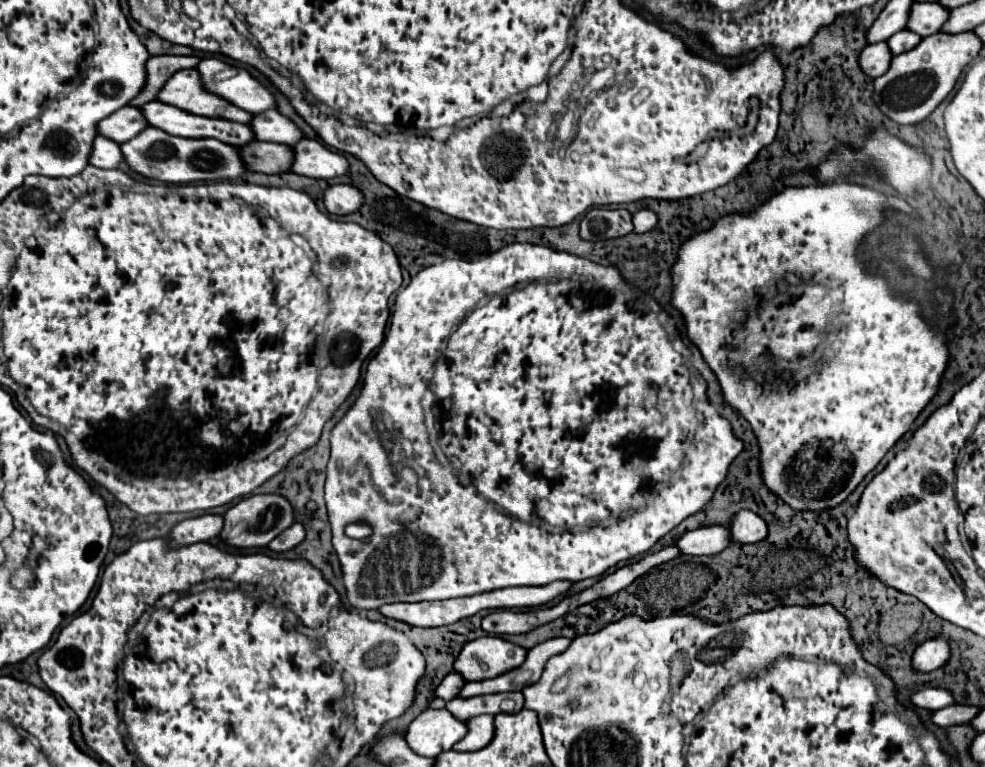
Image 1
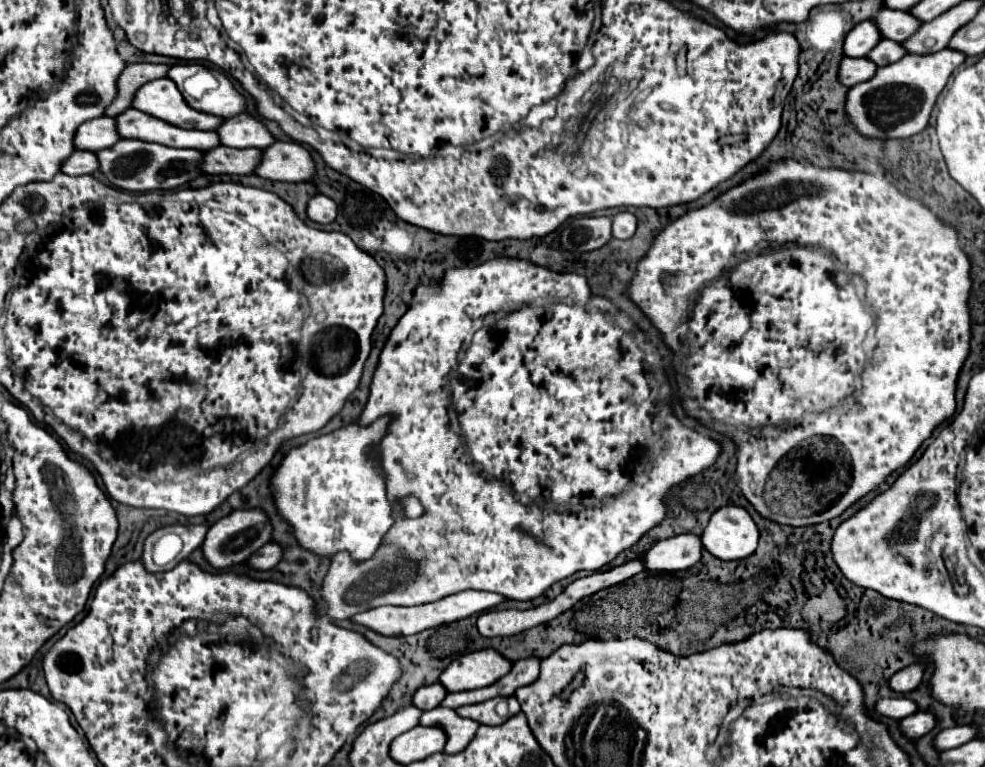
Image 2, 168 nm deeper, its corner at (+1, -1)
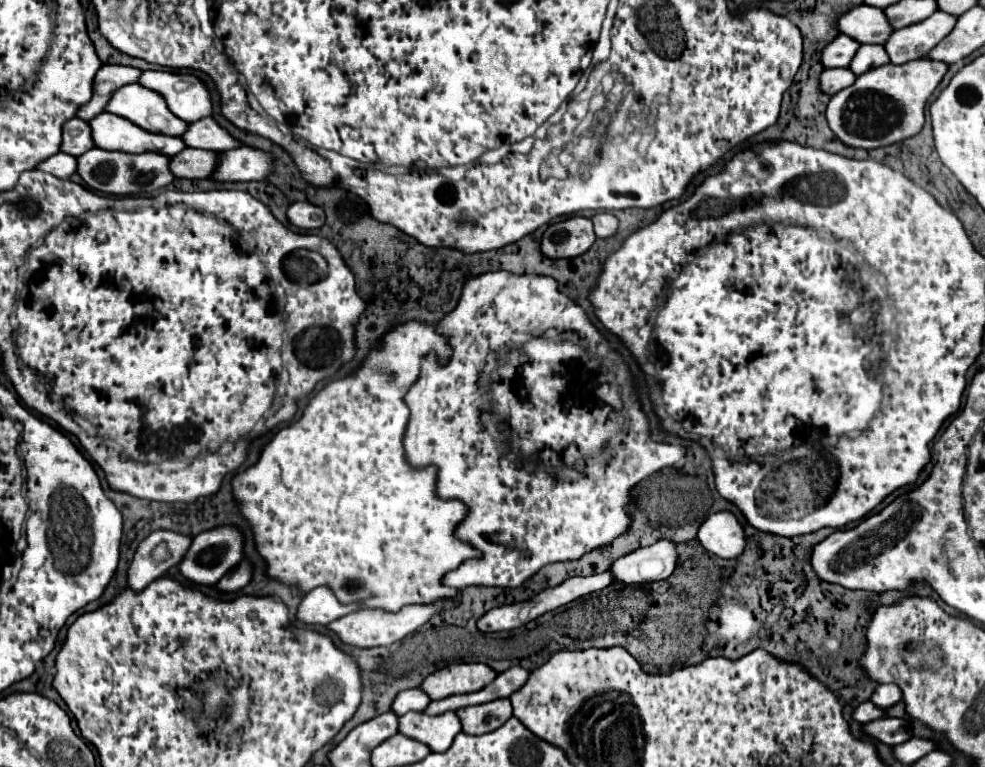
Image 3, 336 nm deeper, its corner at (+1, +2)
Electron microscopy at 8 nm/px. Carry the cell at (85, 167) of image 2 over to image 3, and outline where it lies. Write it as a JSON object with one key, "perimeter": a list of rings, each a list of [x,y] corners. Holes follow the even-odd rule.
{"perimeter":[[[60,151],[60,153],[52,155],[52,159],[46,159],[44,163],[40,163],[38,169],[40,169],[40,171],[46,171],[46,173],[52,173],[52,175],[56,175],[56,177],[60,177],[60,179],[62,179],[62,177],[68,179],[70,175],[76,173],[78,163],[76,163],[76,157]]]}

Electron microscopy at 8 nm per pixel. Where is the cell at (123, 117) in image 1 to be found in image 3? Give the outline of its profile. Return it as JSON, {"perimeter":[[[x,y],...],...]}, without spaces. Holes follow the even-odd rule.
{"perimeter":[[[70,119],[64,123],[64,135],[62,135],[62,151],[68,155],[82,155],[88,149],[94,147],[92,141],[92,129],[84,119]]]}

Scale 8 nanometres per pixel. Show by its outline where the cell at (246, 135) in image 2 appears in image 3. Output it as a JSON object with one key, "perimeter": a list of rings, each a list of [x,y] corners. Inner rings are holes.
{"perimeter":[[[214,117],[190,123],[188,131],[184,133],[184,139],[188,147],[208,149],[208,151],[228,151],[242,145],[242,141],[234,139],[228,133],[228,129],[224,129]]]}

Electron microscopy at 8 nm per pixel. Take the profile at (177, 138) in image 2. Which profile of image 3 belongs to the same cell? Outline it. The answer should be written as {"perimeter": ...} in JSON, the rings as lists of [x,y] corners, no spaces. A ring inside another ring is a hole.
{"perimeter":[[[108,111],[92,119],[90,127],[92,127],[94,145],[108,151],[132,151],[132,153],[160,151],[162,155],[174,157],[186,149],[182,137],[144,131],[130,119],[122,119],[120,115]]]}

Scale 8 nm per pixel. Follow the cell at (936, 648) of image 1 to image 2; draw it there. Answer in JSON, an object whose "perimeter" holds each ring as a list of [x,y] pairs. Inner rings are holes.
{"perimeter":[[[912,664],[900,672],[896,672],[892,678],[890,678],[890,690],[894,692],[910,692],[910,690],[916,690],[922,682],[922,676],[924,676],[924,666],[922,664]]]}

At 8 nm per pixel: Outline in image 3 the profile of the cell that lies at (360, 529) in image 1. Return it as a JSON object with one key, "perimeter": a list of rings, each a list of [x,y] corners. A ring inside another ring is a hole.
{"perimeter":[[[408,321],[404,325],[394,325],[394,329],[382,339],[382,345],[370,351],[368,359],[362,363],[362,367],[356,371],[356,375],[328,383],[310,401],[310,405],[306,407],[302,419],[298,423],[292,423],[290,427],[280,429],[272,437],[272,441],[264,447],[260,461],[234,477],[234,481],[232,481],[234,497],[240,503],[242,515],[252,525],[254,539],[256,539],[256,549],[266,559],[270,577],[274,577],[278,581],[284,581],[288,585],[300,585],[300,589],[306,591],[306,593],[314,587],[328,585],[328,587],[332,587],[332,591],[336,593],[336,597],[342,603],[362,601],[360,607],[384,607],[384,609],[390,609],[390,611],[398,611],[400,607],[404,607],[408,603],[430,603],[430,601],[436,601],[440,597],[458,597],[458,591],[440,585],[440,579],[444,577],[446,571],[456,569],[464,559],[480,557],[480,553],[476,549],[466,547],[466,543],[460,543],[460,539],[454,537],[454,527],[466,515],[466,507],[460,501],[442,501],[442,499],[438,499],[436,493],[434,493],[436,469],[434,467],[426,467],[426,469],[410,467],[404,461],[404,449],[402,449],[402,437],[404,437],[406,423],[408,423],[408,407],[406,407],[402,397],[406,395],[408,387],[418,379],[420,361],[430,351],[434,351],[440,357],[442,363],[448,361],[450,347],[440,335],[436,335],[432,325],[424,325],[424,323],[418,323],[418,321]]]}

